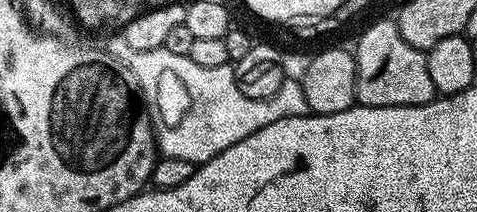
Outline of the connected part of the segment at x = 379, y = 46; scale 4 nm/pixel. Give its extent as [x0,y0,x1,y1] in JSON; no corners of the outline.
[353,20,437,107]

